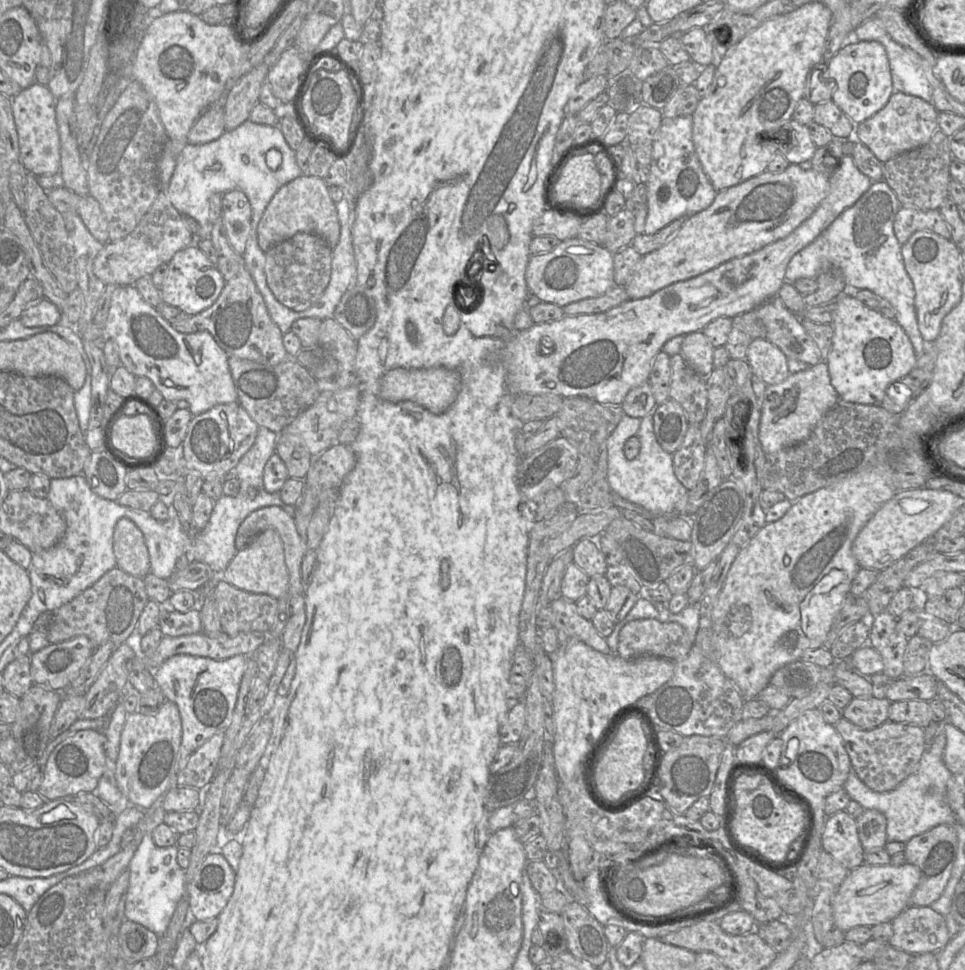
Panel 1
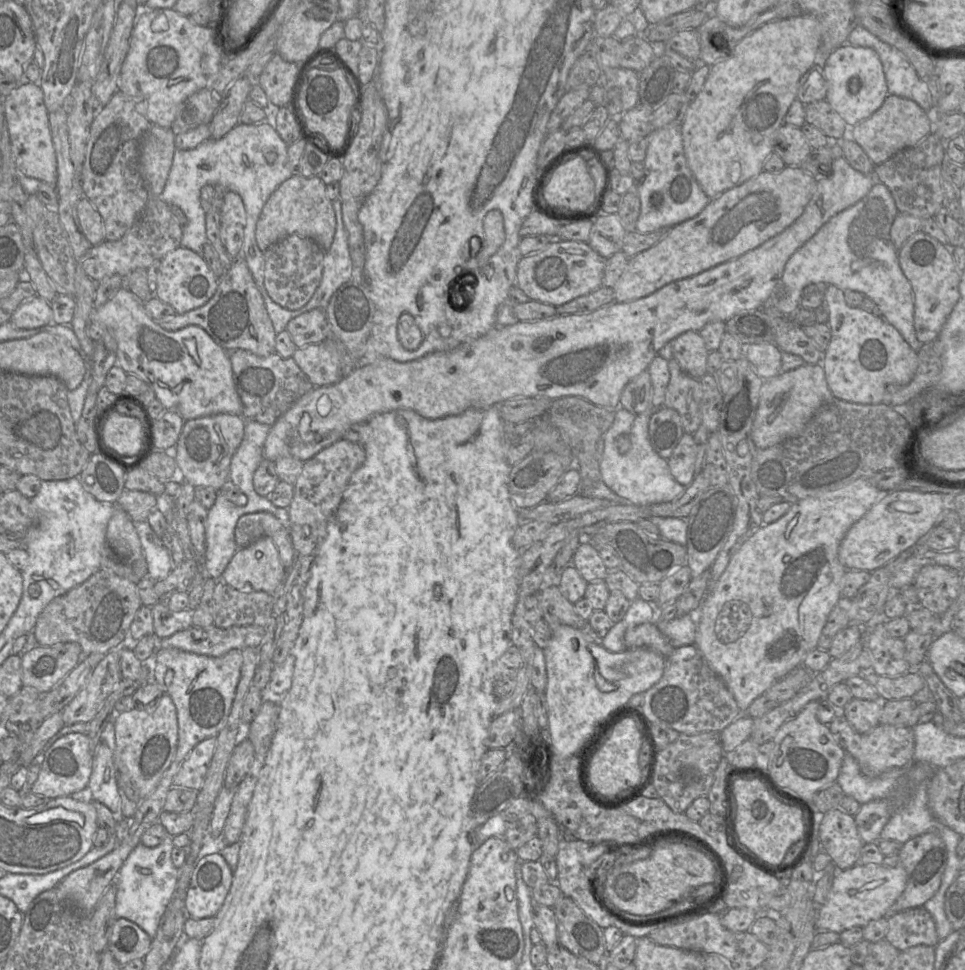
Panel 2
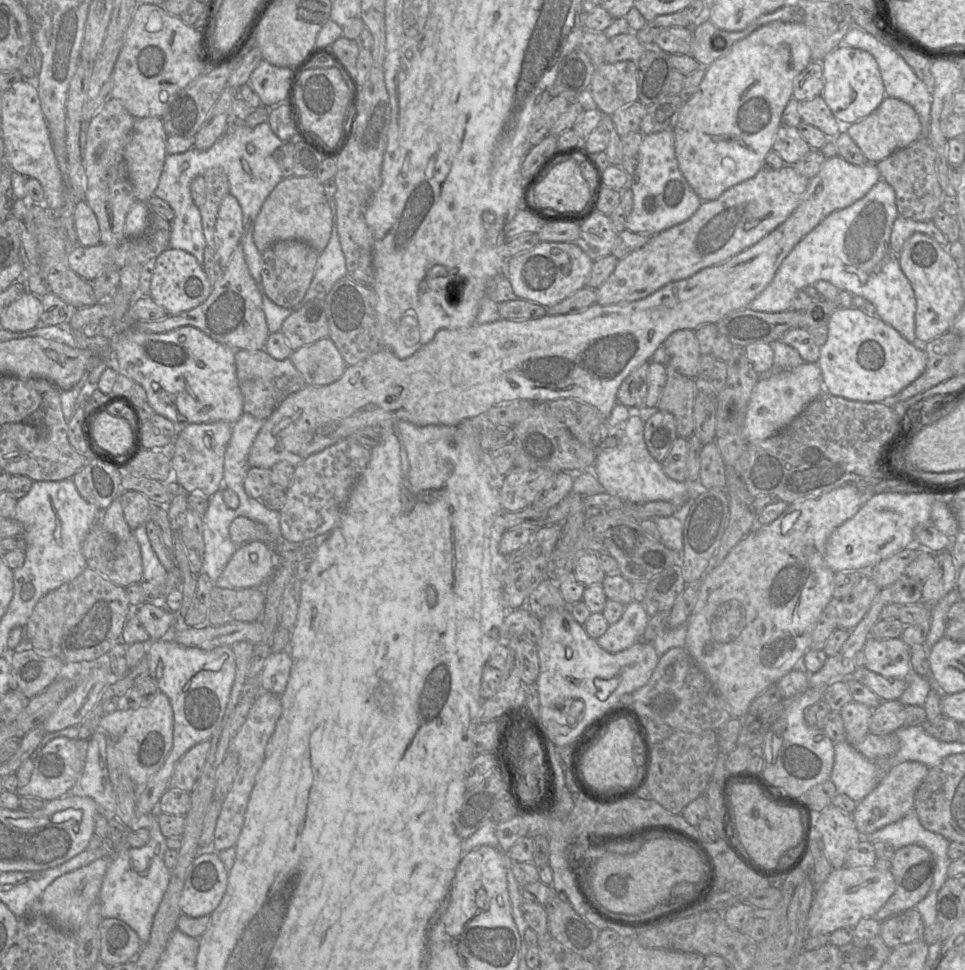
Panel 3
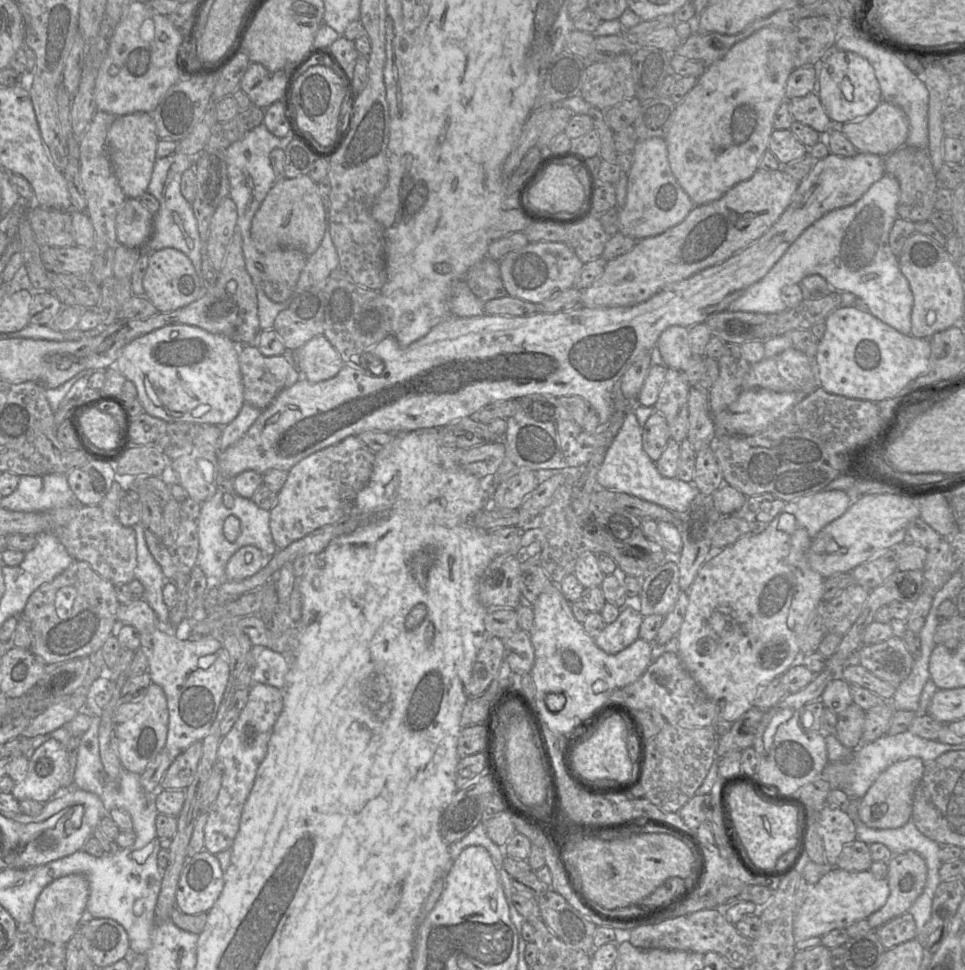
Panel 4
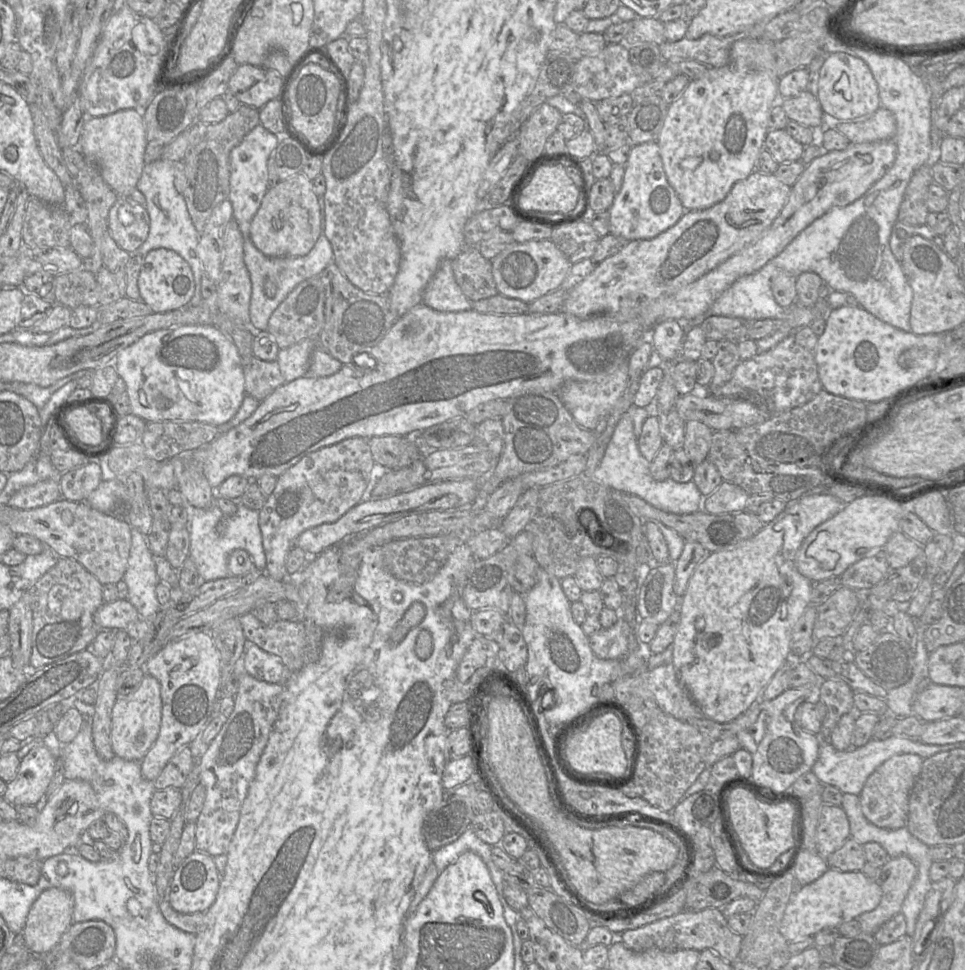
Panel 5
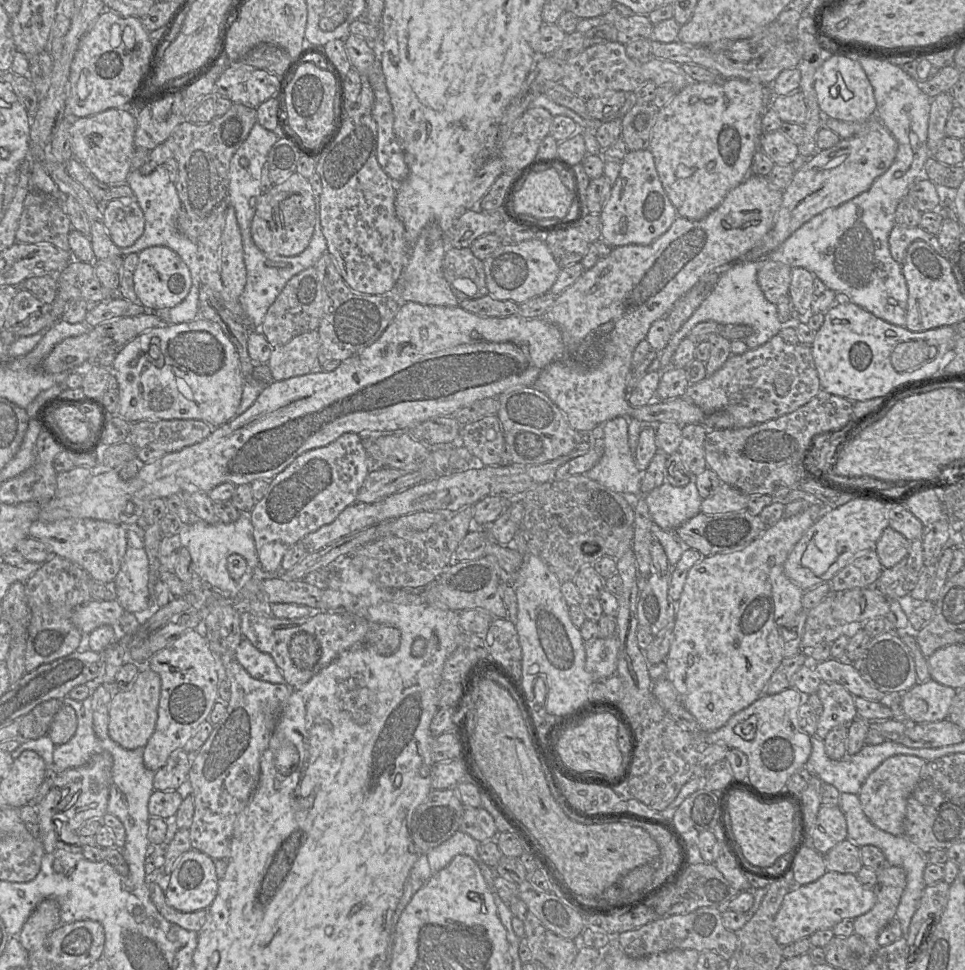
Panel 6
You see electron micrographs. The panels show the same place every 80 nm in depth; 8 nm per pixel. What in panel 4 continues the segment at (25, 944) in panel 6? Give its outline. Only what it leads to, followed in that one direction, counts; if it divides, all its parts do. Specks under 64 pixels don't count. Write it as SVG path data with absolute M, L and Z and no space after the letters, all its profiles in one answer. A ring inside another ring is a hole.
M72 874L54 880L40 893L33 912L32 922L39 936L51 943L68 944L86 916L89 883L85 876Z

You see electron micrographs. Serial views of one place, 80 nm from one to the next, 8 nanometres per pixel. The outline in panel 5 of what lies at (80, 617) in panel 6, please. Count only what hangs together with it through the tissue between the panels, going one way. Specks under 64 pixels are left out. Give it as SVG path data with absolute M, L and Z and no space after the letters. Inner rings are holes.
M120 599L102 604L94 614L94 623L102 630L125 630L139 618L137 609L127 599Z

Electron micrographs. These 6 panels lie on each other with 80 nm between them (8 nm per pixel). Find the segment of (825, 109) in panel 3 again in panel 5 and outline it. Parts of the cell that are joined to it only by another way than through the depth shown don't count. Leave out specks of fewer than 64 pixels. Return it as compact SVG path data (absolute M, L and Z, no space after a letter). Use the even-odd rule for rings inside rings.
M803 91L790 98L779 98L776 104L780 104L789 120L795 121L811 129L819 129L824 124L824 112L818 99L809 91Z

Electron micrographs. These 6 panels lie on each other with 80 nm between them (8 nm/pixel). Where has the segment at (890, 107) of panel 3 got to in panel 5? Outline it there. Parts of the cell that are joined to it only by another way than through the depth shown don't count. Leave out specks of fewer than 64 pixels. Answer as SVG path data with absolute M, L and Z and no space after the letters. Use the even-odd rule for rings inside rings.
M880 107L864 121L840 121L834 128L855 144L893 140L896 120L891 111Z

